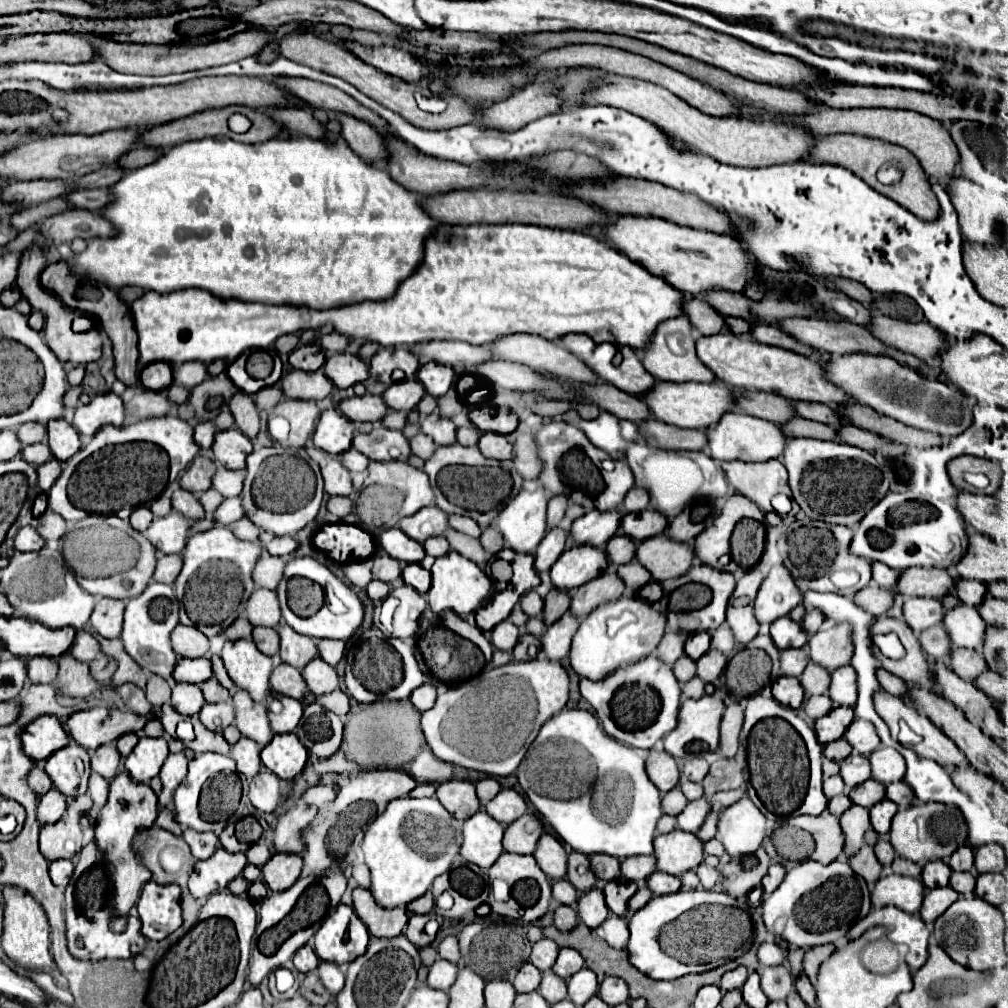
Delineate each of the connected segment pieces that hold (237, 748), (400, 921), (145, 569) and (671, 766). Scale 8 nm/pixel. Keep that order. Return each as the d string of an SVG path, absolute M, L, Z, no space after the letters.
M241 736L241 740L231 746L231 758L237 762L237 770L245 776L245 778L253 778L259 770L261 770L261 758L259 758L261 748L257 746L257 742Z
M355 888L353 890L353 908L357 916L363 920L367 930L377 938L395 938L403 932L407 924L407 912L403 908L381 908L369 890Z
M131 530L129 534L141 546L141 556L135 564L135 568L121 572L121 574L115 574L111 578L97 578L97 580L77 578L81 588L85 588L93 596L107 596L107 598L121 598L121 600L135 598L143 592L143 588L149 584L149 580L155 572L157 552L155 552L153 544L147 540L145 534L141 534L137 530Z
M653 750L647 758L647 772L649 772L651 782L661 792L669 792L679 784L679 768L677 768L673 756L669 756L667 752Z

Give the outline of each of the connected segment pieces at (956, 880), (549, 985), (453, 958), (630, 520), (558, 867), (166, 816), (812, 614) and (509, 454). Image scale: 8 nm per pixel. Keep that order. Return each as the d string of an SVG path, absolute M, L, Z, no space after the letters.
M953 872L949 886L959 892L961 896L967 896L975 890L975 876L971 872Z
M545 972L537 990L549 1004L555 1004L567 996L567 982L555 972Z
M445 936L441 940L441 944L437 946L437 952L441 958L457 964L459 962L459 946L457 946L457 938L455 936Z
M657 510L625 514L621 520L621 530L633 540L645 540L647 536L657 536L665 532L667 526L669 526L669 520Z
M543 834L533 856L551 880L561 880L567 874L567 850L555 836Z
M161 810L159 816L157 816L157 820L155 820L155 824L157 824L159 828L175 834L175 836L181 836L181 828L179 828L179 824L173 820L173 812L171 812L171 810Z
M809 610L807 616L803 618L801 626L805 626L805 632L817 632L819 626L823 624L823 620L825 620L825 616L821 610Z
M483 432L479 438L479 450L483 456L493 460L511 460L513 458L513 446L507 442L503 434L495 432Z

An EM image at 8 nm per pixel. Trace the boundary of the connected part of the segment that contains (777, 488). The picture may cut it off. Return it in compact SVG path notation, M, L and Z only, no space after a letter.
M779 460L769 464L745 464L745 462L723 462L721 464L729 484L749 500L753 500L763 512L773 512L771 498L779 492L791 498L787 484L787 470Z

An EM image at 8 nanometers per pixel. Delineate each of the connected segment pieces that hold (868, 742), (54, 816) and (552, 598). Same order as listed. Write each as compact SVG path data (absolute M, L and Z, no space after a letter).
M853 720L853 724L845 732L845 740L849 740L849 744L861 754L871 754L881 744L875 726L867 720Z
M51 788L41 798L47 798L47 822L45 824L49 824L49 820L51 820L51 824L57 822L63 816L65 808L67 808L67 798L57 788Z
M553 588L553 590L545 596L543 620L547 622L547 626L551 626L553 622L557 622L557 620L569 610L569 606L571 606L571 594Z

